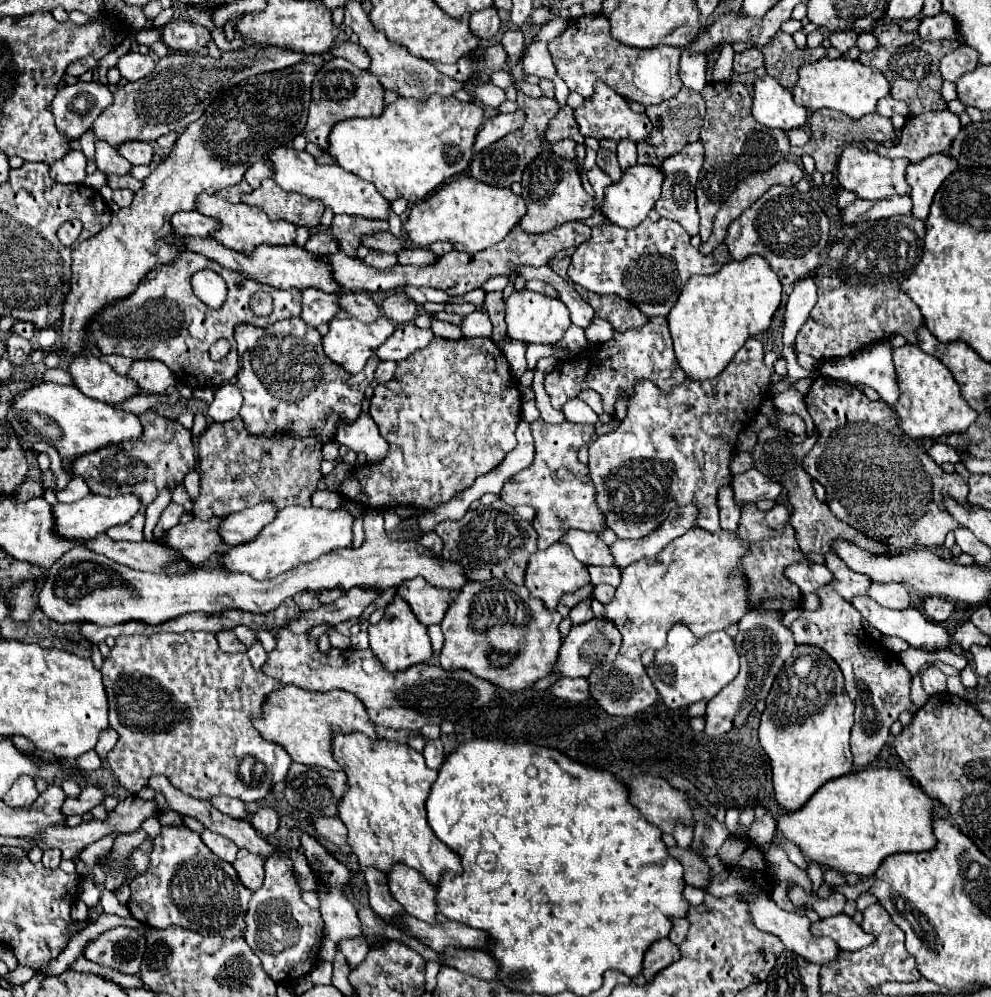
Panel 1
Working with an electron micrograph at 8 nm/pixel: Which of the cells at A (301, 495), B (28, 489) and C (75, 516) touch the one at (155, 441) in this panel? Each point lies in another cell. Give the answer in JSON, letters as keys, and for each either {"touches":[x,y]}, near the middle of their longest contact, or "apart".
{"A":{"touches":[196,453]},"B":"apart","C":{"touches":[120,494]}}

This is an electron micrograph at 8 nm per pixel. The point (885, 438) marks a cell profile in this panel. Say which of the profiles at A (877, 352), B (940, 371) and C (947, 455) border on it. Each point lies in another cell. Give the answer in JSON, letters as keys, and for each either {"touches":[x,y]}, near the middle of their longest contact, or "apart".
{"A":{"touches":[837,379]},"B":{"touches":[903,429]},"C":{"touches":[933,458]}}

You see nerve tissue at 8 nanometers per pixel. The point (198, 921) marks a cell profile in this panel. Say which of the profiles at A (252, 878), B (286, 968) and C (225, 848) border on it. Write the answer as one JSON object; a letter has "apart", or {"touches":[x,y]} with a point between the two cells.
{"A":{"touches":[239,879]},"B":{"touches":[245,914]},"C":{"touches":[212,851]}}

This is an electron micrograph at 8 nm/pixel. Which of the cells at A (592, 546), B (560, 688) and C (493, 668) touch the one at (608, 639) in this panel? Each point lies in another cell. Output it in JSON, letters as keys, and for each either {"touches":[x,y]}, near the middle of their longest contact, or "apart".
{"A":"apart","B":{"touches":[574,677]},"C":{"touches":[557,655]}}

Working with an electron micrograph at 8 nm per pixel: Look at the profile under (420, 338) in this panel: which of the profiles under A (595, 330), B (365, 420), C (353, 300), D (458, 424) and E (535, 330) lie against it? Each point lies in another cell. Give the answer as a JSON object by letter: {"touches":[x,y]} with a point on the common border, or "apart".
{"A":"apart","B":"apart","C":"apart","D":{"touches":[416,351]},"E":"apart"}

